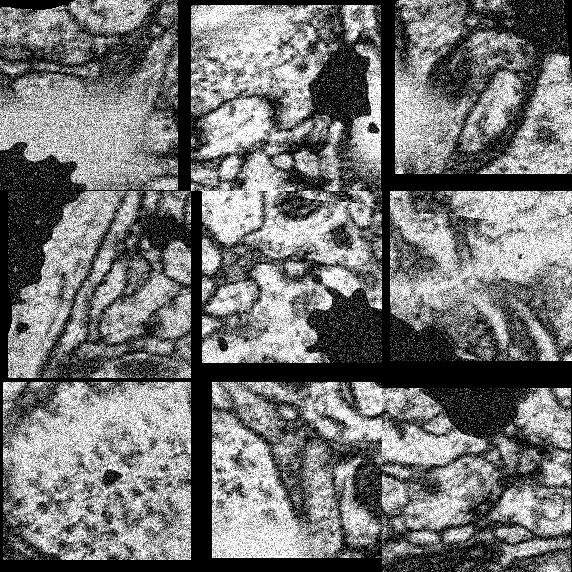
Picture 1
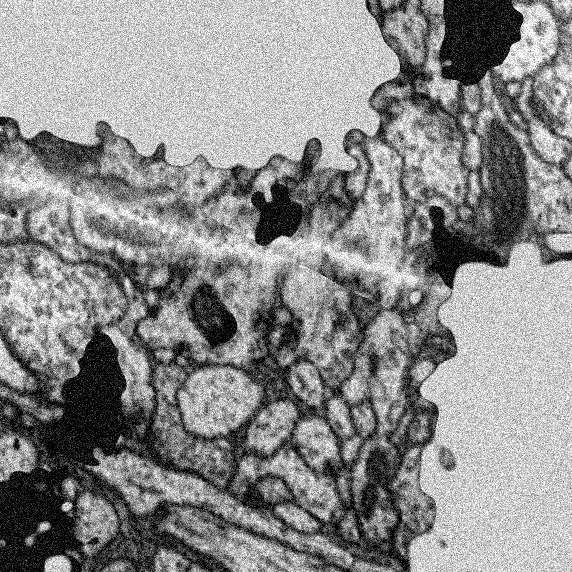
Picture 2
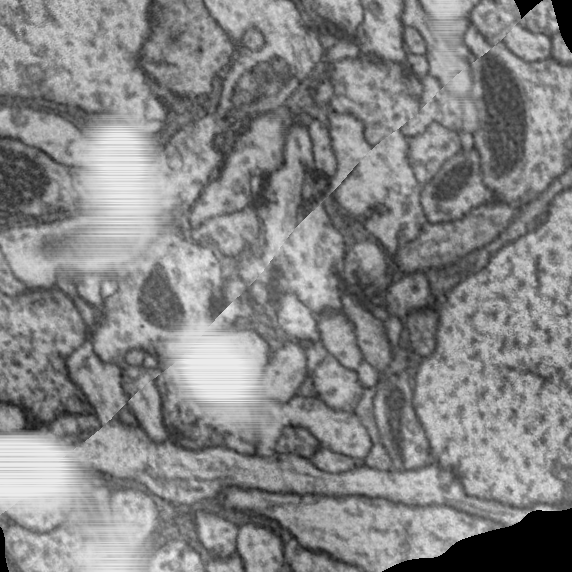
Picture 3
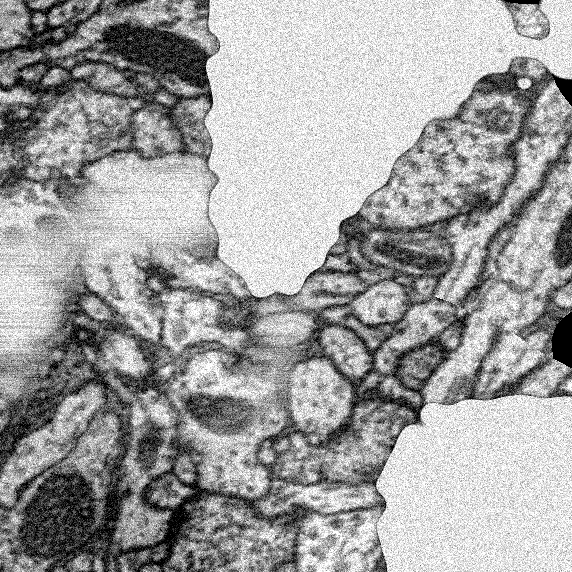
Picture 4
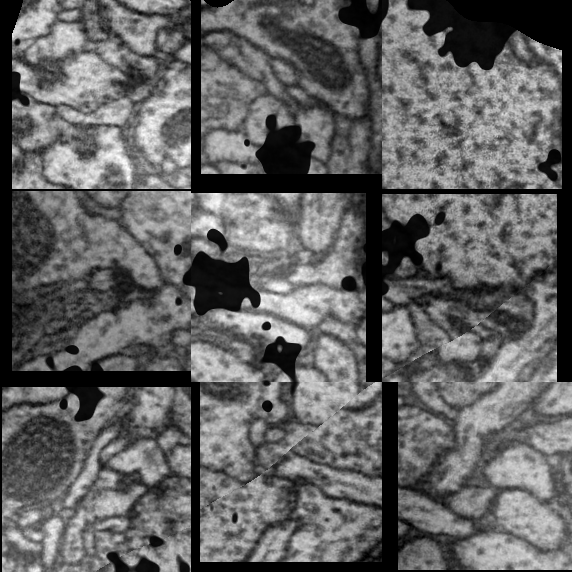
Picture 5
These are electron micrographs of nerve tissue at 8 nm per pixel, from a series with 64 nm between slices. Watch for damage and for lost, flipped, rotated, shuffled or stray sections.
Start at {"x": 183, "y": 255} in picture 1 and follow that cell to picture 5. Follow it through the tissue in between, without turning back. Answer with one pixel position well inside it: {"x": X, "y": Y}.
{"x": 335, "y": 359}

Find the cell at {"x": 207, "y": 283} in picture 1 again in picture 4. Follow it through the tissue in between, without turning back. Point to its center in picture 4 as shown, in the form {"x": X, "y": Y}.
{"x": 386, "y": 301}

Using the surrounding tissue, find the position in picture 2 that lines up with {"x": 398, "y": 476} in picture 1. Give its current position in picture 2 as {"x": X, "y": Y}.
{"x": 416, "y": 208}

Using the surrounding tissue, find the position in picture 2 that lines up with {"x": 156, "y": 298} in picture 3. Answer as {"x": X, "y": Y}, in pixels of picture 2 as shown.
{"x": 203, "y": 299}

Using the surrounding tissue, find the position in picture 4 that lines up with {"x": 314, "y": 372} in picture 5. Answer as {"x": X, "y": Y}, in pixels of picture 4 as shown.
{"x": 321, "y": 357}

